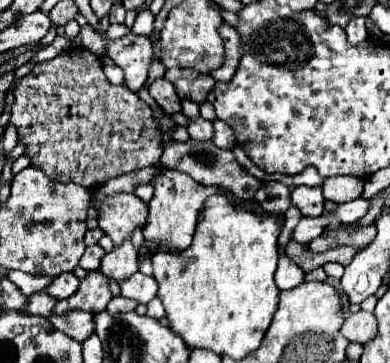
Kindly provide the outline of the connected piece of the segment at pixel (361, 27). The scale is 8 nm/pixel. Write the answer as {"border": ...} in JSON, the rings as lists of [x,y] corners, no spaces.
{"border":[[[354,17],[346,25],[346,35],[348,35],[348,43],[350,45],[362,43],[366,39],[366,17]]]}

